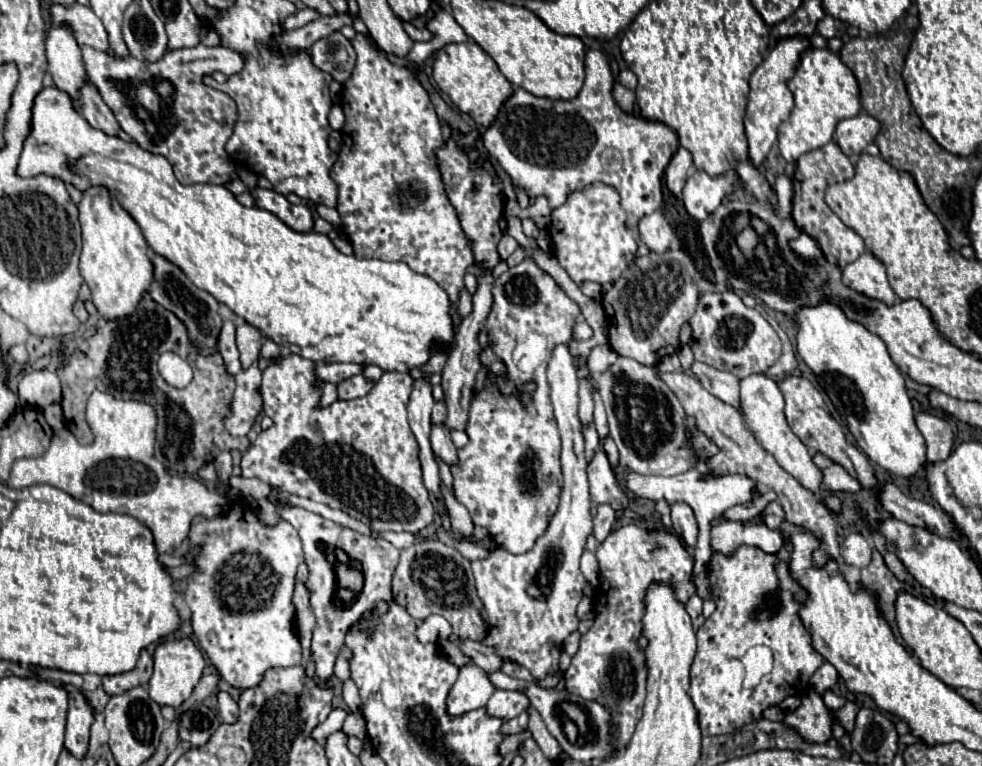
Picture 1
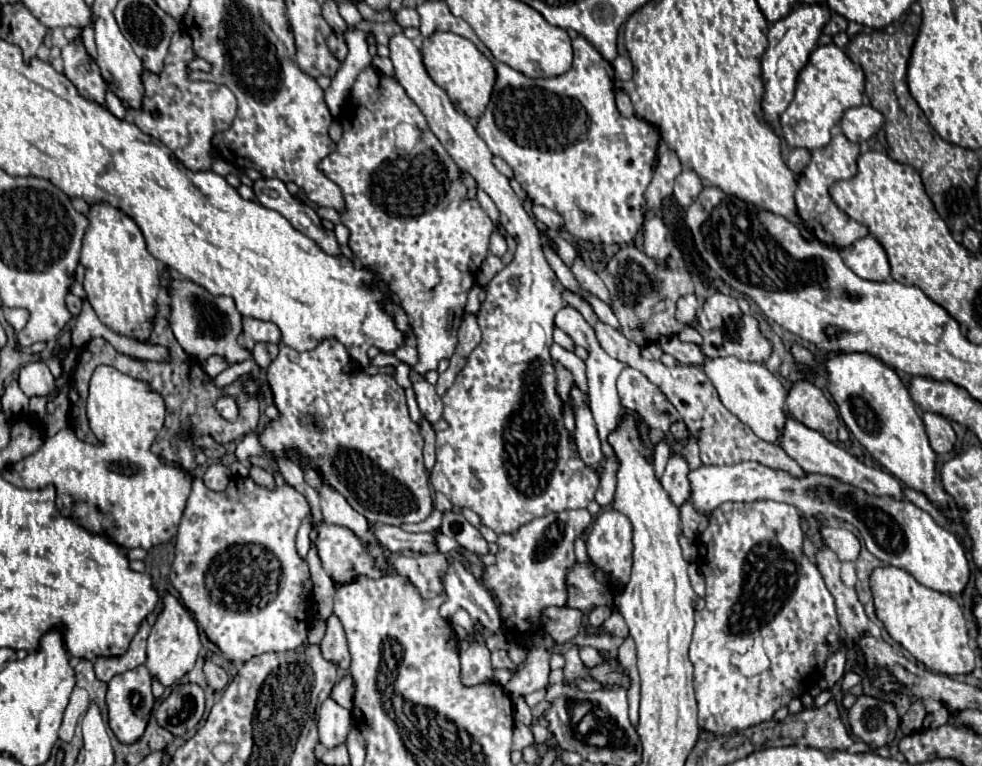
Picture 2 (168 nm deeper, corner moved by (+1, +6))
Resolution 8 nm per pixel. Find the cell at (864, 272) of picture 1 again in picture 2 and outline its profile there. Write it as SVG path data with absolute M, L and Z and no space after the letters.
M865 237L857 243L853 243L847 249L839 251L845 265L867 281L887 281L889 279L889 261L885 255L885 249L875 237Z

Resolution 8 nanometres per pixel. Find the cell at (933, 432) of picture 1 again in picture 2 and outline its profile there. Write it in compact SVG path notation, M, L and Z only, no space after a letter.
M923 413L923 423L927 429L927 437L931 443L931 449L935 453L949 453L955 445L955 431L951 423L937 413Z

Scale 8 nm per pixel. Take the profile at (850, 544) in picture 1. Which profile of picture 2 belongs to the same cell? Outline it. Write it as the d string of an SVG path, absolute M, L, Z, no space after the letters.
M823 527L821 535L823 535L823 541L837 553L839 561L857 561L859 551L861 551L861 543L849 529Z

